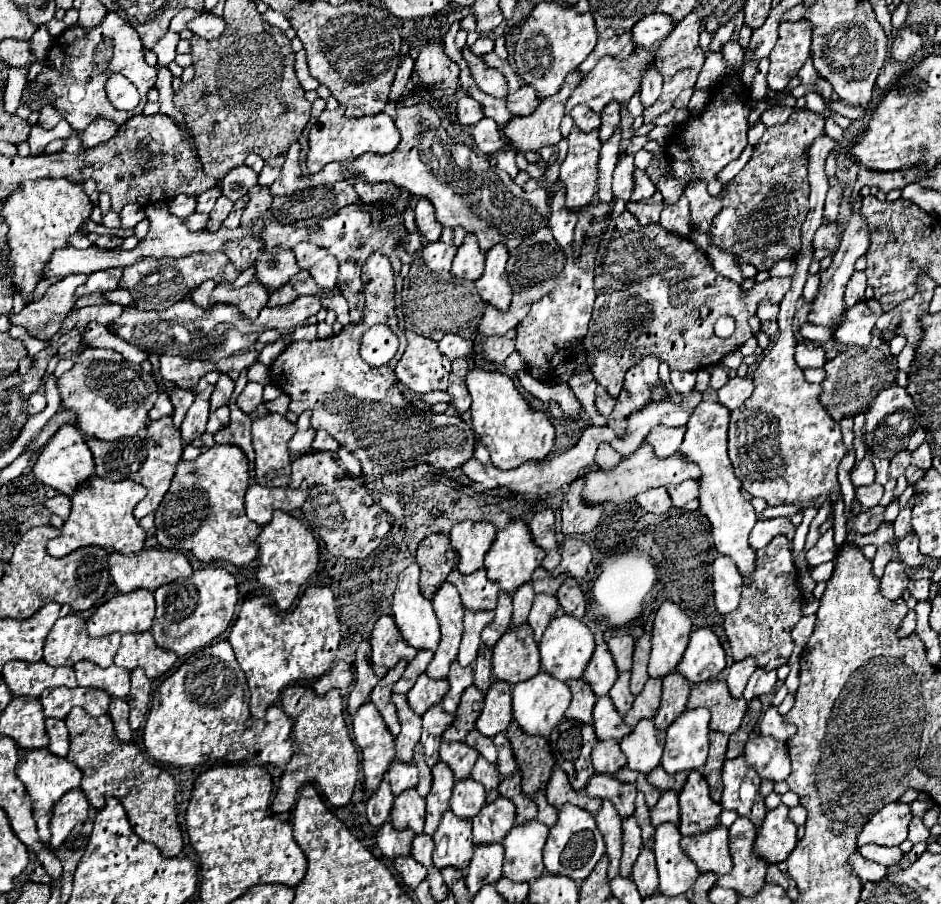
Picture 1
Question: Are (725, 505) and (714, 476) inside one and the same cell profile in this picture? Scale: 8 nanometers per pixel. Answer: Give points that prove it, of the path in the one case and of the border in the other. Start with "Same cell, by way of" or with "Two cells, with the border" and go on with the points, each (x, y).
Same cell, by way of (721, 491)

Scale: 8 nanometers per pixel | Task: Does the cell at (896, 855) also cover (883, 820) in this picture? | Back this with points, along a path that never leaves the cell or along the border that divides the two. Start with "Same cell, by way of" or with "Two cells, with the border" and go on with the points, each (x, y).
Two cells, with the border (858, 849), (869, 844), (876, 844), (888, 847), (899, 846)

